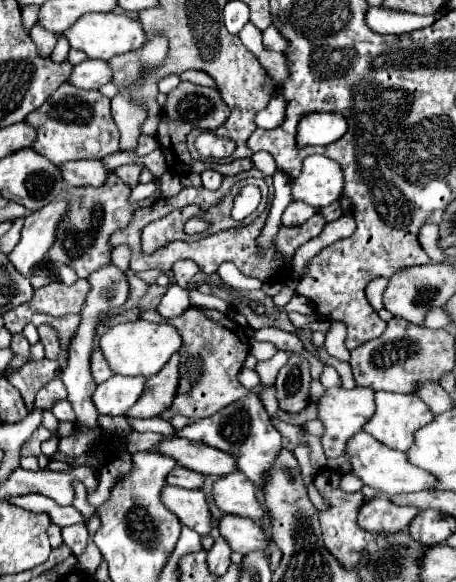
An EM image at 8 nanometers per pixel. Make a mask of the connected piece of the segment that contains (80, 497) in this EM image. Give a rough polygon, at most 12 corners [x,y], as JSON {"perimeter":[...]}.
{"perimeter":[[73,481],[75,497],[72,505],[81,510],[85,518],[95,508],[87,502],[86,488],[81,482]]}

